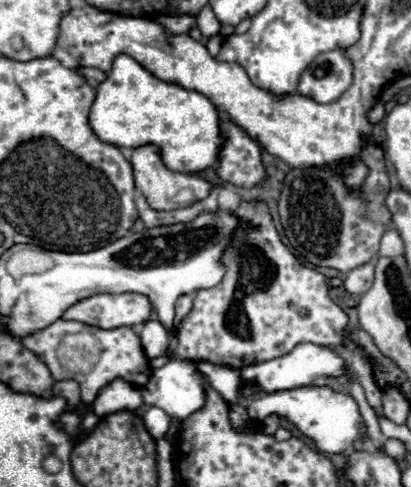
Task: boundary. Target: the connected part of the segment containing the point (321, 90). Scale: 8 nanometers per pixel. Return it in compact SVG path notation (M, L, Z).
M332 49L332 51L326 51L326 53L320 53L310 69L306 69L300 77L300 83L298 83L298 93L304 95L304 97L310 97L314 99L316 103L332 103L336 101L348 87L352 85L352 63L344 57L344 51L342 49Z

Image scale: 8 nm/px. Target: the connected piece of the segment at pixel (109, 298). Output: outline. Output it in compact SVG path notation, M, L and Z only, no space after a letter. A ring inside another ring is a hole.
M140 293L120 295L92 295L72 305L62 319L82 321L100 329L116 329L122 325L136 325L150 319L152 305Z

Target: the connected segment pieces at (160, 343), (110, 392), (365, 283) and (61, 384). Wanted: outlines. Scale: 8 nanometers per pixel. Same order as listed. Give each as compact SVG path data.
M148 321L144 325L140 339L142 339L142 347L144 347L144 353L148 359L162 355L168 347L168 341L170 341L170 337L160 321Z
M116 379L98 393L92 409L98 417L104 417L108 413L116 413L116 411L124 411L124 409L136 411L140 405L144 405L142 389L134 387L132 383L126 383L122 379Z
M364 263L348 273L344 287L350 295L362 295L372 287L372 277L374 277L374 263Z
M72 379L56 381L52 391L54 391L54 395L62 395L68 401L68 407L66 407L68 411L78 409L78 405L80 405L80 387L78 387L76 381L72 381Z

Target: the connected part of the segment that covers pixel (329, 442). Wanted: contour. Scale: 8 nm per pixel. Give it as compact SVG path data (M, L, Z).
M308 385L308 387L294 387L284 389L268 395L258 395L252 405L248 407L248 413L254 421L262 421L268 415L278 415L288 419L292 425L296 425L302 435L312 439L318 451L322 453L340 453L342 449L352 447L352 443L360 437L360 411L356 401L340 391L332 389L328 385Z

